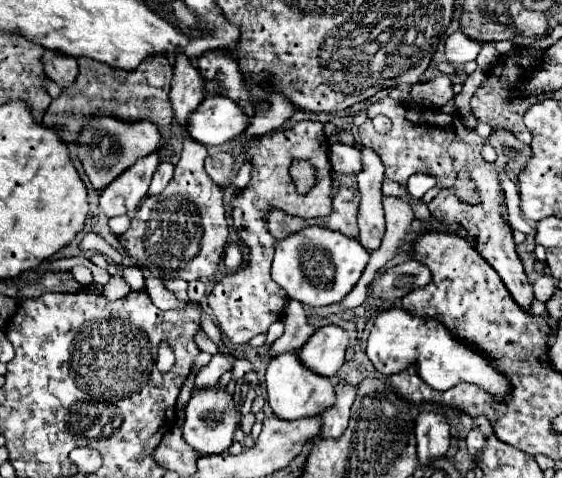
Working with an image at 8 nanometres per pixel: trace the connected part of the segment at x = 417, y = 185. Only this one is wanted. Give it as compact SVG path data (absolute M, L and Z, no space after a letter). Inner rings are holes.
M414 174L409 178L407 184L409 184L411 196L421 198L423 194L437 184L437 180L434 176L429 176L429 174Z

